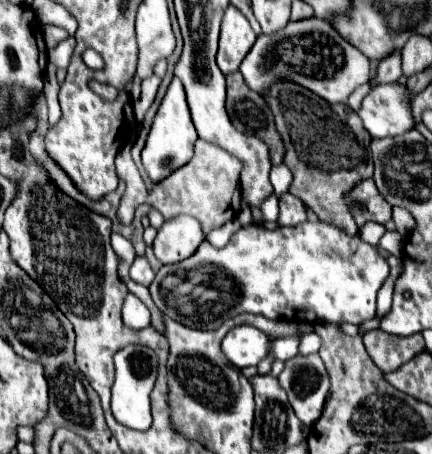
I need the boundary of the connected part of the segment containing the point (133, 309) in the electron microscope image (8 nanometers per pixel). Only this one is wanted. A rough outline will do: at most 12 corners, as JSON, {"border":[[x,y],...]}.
{"border":[[128,294],[122,320],[128,328],[150,326],[146,304]]}

